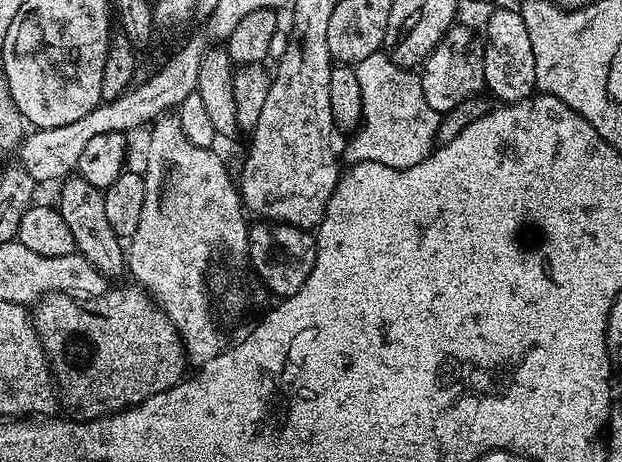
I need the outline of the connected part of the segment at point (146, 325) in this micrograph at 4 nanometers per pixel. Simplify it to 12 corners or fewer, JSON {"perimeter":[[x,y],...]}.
{"perimeter":[[137,284],[32,309],[69,416],[122,413],[187,376]]}

